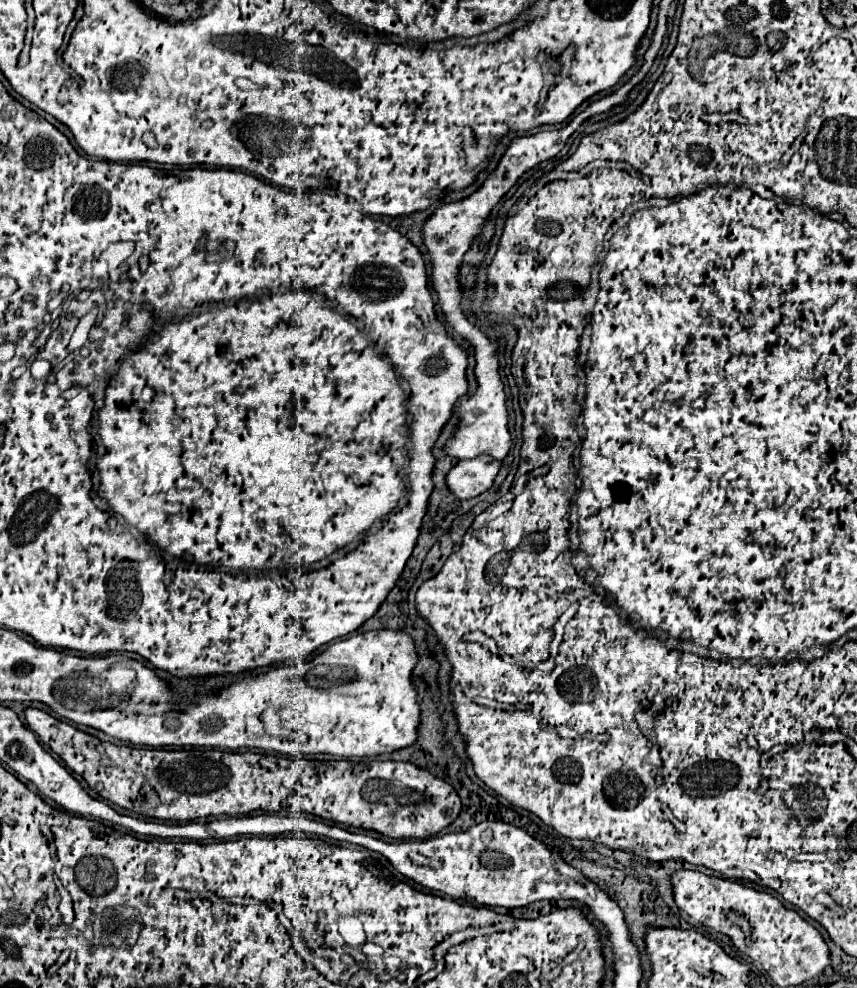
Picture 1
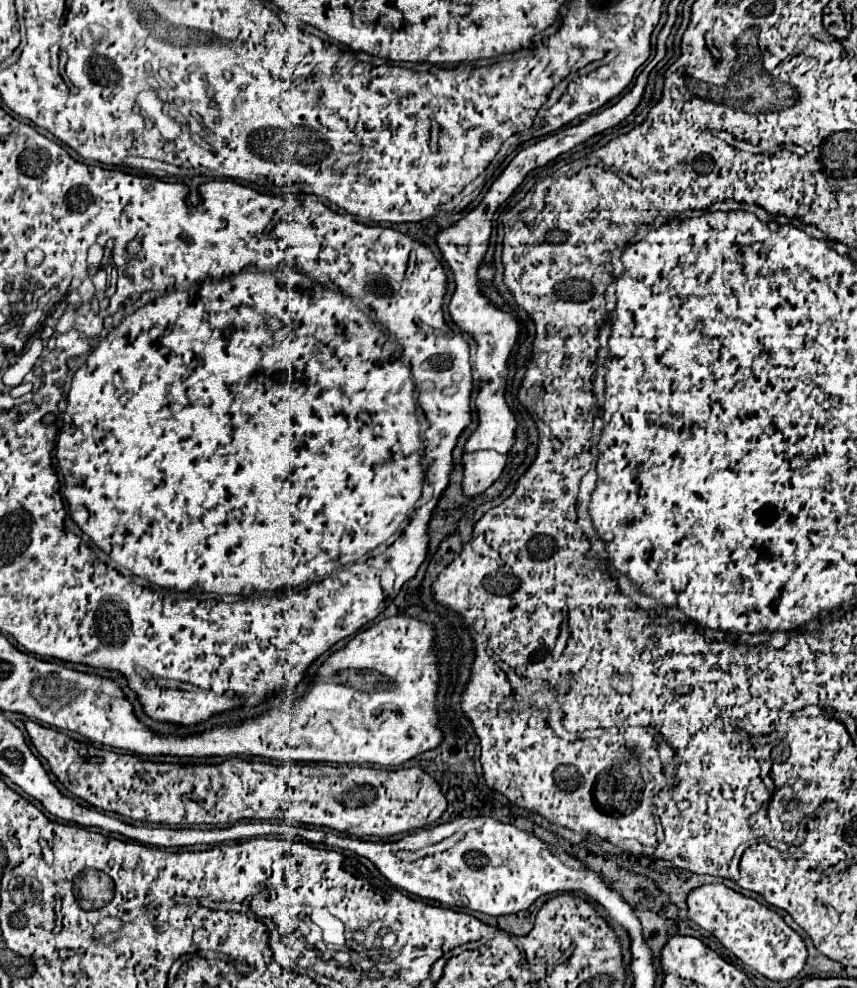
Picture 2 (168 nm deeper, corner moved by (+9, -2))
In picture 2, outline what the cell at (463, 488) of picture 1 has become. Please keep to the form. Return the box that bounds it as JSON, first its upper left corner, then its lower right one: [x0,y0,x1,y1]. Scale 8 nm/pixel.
[463,450,507,496]

